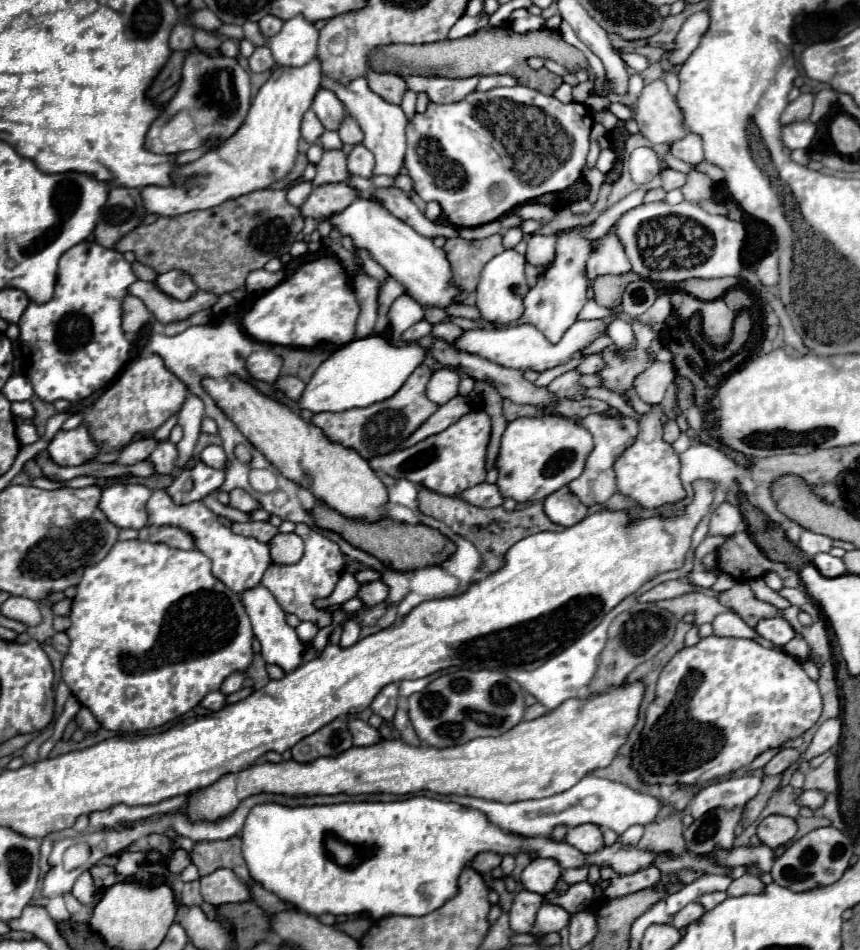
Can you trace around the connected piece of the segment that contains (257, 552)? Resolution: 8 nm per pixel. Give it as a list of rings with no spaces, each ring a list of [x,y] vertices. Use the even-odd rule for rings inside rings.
[[[154,490],[146,508],[148,508],[148,522],[152,526],[180,526],[186,532],[192,532],[192,536],[196,540],[196,548],[212,560],[212,574],[220,582],[224,582],[228,590],[232,590],[236,594],[256,588],[260,584],[266,568],[272,564],[268,544],[264,544],[256,538],[246,538],[246,536],[234,534],[230,528],[220,524],[216,514],[212,510],[208,510],[202,502],[200,504],[184,504],[184,508],[176,508],[176,504],[172,504],[172,500],[168,500],[168,496],[164,496],[164,492]]]

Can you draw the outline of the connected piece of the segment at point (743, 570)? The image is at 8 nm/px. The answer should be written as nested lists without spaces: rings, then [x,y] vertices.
[[[736,532],[718,548],[718,568],[738,582],[748,582],[764,576],[768,570],[774,570],[784,580],[784,586],[800,586],[798,574],[782,562],[768,560],[746,532]]]

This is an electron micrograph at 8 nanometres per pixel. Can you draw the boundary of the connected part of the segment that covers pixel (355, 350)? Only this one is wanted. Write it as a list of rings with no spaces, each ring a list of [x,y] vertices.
[[[384,336],[356,338],[340,346],[328,360],[320,364],[302,394],[302,408],[312,412],[342,412],[350,408],[364,408],[392,398],[408,376],[426,360],[428,350],[416,342],[394,346]]]

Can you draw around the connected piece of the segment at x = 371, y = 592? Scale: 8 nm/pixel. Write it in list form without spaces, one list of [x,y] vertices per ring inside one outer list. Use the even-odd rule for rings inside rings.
[[[378,580],[378,582],[372,582],[372,584],[366,584],[366,586],[360,586],[360,594],[358,594],[358,598],[366,604],[366,606],[378,606],[378,604],[382,604],[386,598],[388,598],[388,586],[382,582],[382,580]]]

